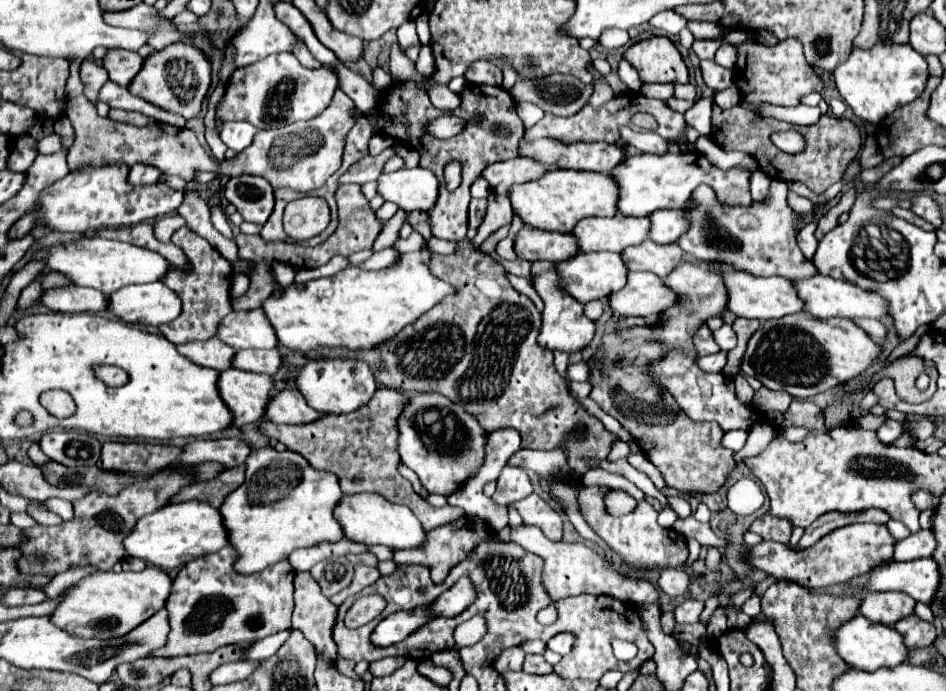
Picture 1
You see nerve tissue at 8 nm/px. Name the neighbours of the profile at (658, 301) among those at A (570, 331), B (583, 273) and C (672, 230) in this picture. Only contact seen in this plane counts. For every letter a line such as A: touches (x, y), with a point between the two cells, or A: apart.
A: apart
B: touches (620, 288)
C: apart

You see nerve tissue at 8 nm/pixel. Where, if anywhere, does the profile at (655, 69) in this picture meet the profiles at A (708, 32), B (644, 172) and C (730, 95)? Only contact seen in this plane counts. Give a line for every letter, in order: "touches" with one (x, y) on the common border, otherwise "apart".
A: apart
B: apart
C: apart

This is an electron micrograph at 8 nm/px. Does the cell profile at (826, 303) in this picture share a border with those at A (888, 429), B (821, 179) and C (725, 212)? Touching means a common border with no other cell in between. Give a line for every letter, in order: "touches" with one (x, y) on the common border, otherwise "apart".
A: apart
B: apart
C: touches (804, 278)

